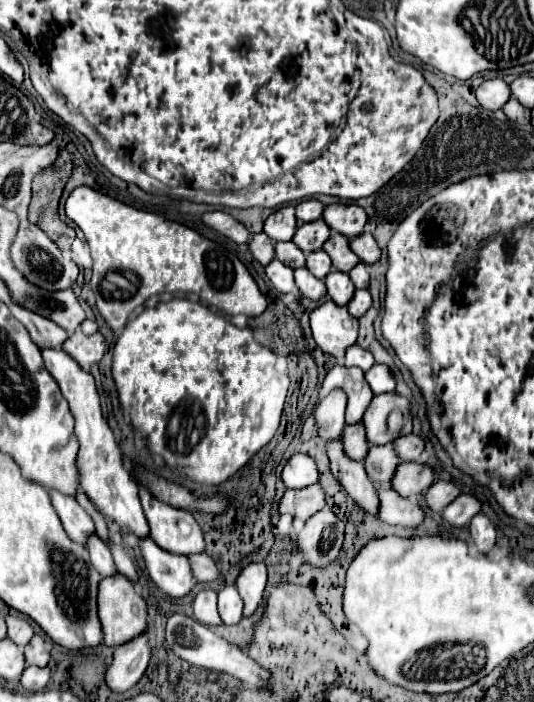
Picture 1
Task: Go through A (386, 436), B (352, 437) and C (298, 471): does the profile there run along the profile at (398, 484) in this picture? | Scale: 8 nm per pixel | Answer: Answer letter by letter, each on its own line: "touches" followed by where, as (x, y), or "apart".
A: apart
B: apart
C: apart

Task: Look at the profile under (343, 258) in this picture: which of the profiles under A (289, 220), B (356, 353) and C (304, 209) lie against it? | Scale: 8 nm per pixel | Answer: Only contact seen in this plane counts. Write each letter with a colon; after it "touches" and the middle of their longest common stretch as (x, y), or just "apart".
A: apart
B: apart
C: apart

